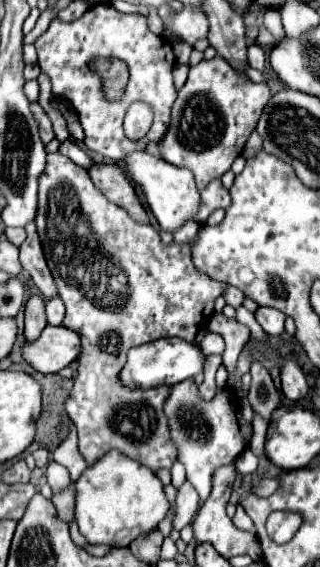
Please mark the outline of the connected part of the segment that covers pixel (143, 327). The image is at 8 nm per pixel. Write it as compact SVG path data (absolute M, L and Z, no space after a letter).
M61 153L47 155L47 167L39 179L39 209L35 221L47 265L67 309L63 325L77 331L81 337L79 369L71 395L65 401L65 409L77 427L81 455L91 465L109 449L119 449L123 455L139 461L155 473L159 469L171 469L177 459L177 445L171 441L167 415L163 411L169 387L155 387L155 391L123 387L119 375L127 361L127 351L133 347L161 337L193 341L195 331L207 325L213 313L213 303L223 291L223 283L197 271L191 259L193 241L183 245L175 241L169 245L161 243L153 225L137 223L123 207L107 201L91 181L89 171Z

